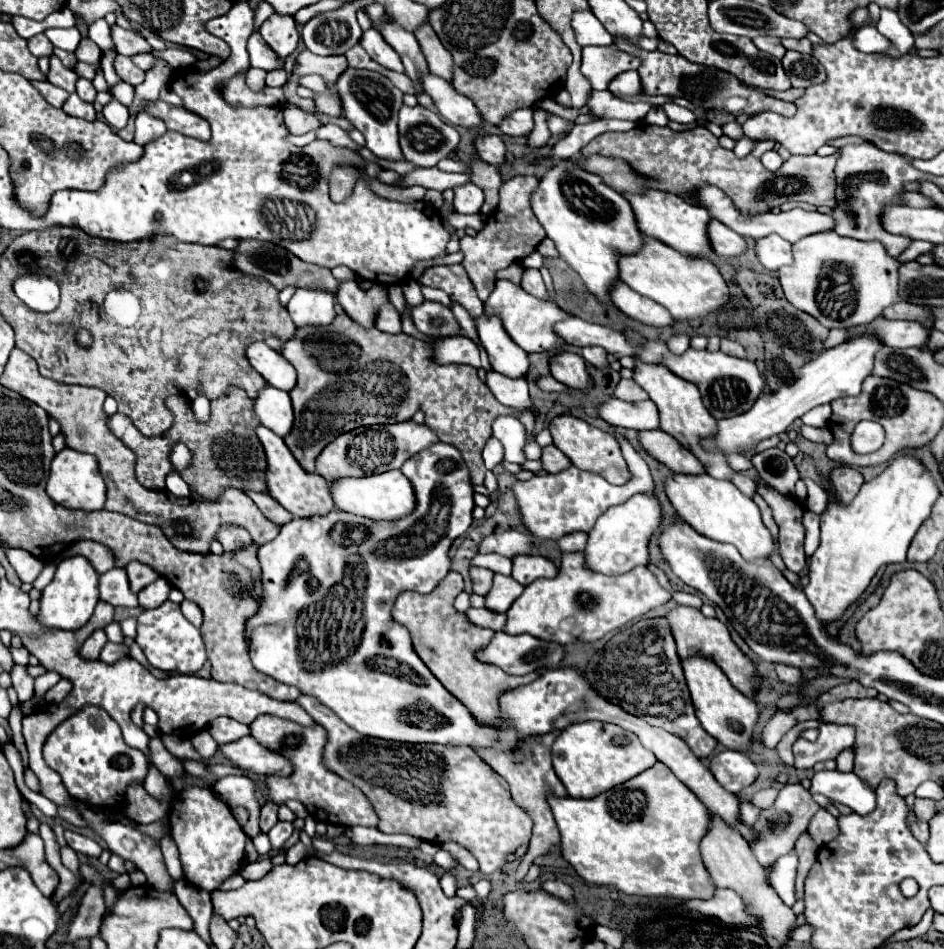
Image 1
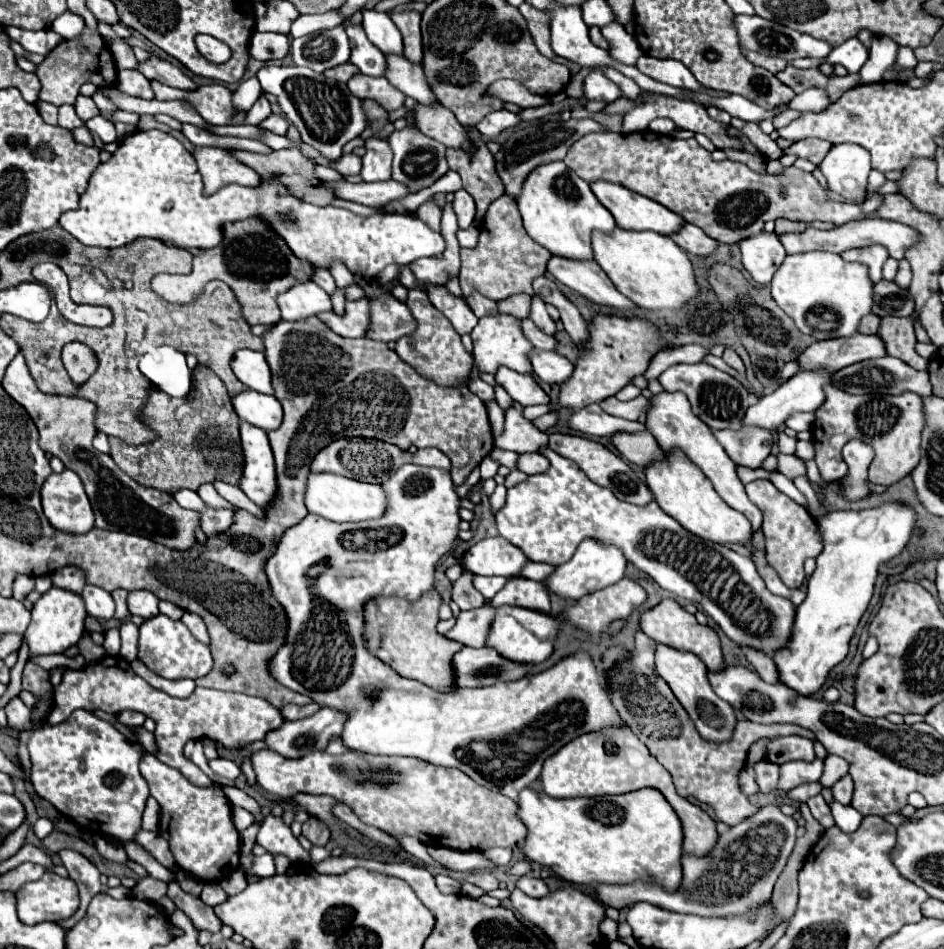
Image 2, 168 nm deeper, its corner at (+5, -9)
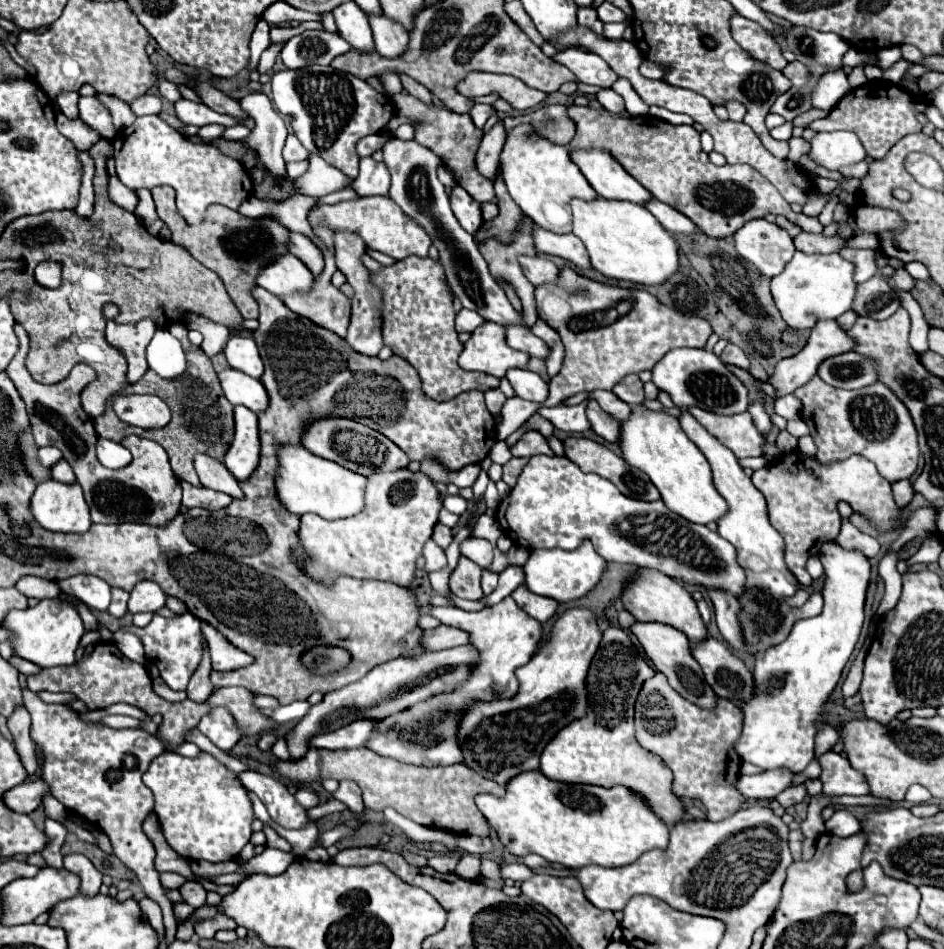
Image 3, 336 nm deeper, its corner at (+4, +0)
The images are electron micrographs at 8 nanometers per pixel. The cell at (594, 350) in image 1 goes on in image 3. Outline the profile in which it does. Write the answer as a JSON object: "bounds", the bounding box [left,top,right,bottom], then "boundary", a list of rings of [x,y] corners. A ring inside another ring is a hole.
{"bounds":[519,254,559,286],"boundary":[[[539,254],[537,256],[519,256],[519,264],[521,264],[521,270],[527,276],[527,280],[535,286],[555,280],[559,274],[557,266],[549,258],[539,256]]]}

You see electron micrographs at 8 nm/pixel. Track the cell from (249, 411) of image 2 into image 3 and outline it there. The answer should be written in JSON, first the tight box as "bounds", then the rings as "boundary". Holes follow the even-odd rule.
{"bounds":[219,368,269,412],"boundary":[[[225,368],[219,374],[219,382],[223,388],[225,398],[237,406],[247,406],[253,412],[263,412],[269,406],[269,396],[263,384],[257,378],[251,378],[235,368]]]}

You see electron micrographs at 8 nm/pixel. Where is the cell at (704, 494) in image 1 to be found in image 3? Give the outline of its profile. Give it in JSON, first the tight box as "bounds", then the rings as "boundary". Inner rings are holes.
{"bounds":[619,404,727,524],"boundary":[[[643,404],[631,408],[627,420],[621,422],[619,446],[629,466],[643,470],[661,492],[665,506],[695,524],[717,522],[727,512],[727,502],[711,482],[711,470],[701,450],[683,434],[679,420],[665,410],[649,410]]]}

